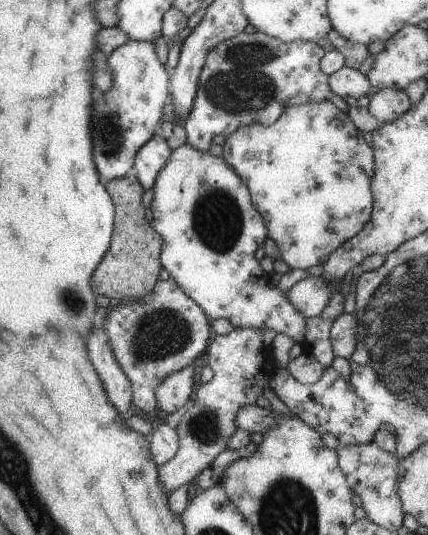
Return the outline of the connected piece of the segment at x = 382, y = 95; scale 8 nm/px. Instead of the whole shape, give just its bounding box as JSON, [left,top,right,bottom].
[367,88,410,125]

